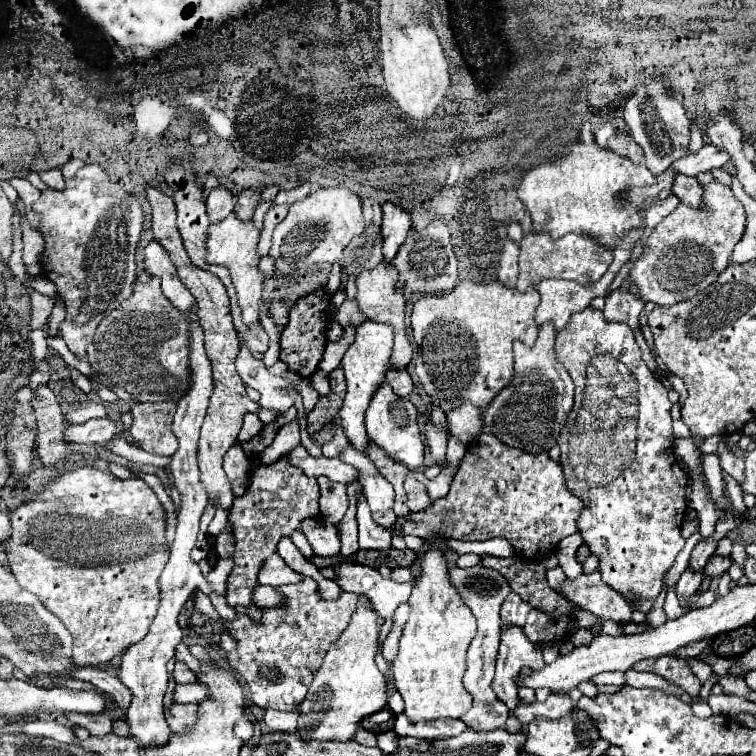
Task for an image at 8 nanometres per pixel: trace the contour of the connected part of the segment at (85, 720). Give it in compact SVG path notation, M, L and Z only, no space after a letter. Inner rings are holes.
M68 713L68 719L76 725L82 725L90 731L90 735L106 737L112 729L112 719L108 715L82 715L82 713Z

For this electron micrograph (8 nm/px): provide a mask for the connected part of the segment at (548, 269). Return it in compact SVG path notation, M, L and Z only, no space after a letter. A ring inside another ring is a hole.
M532 233L520 243L520 277L516 289L524 293L528 287L538 287L538 283L544 279L565 279L590 284L604 275L610 263L612 251L604 251L598 245L592 245L592 241L588 241L588 237L580 237L580 233L568 233L560 239L536 237L536 233Z

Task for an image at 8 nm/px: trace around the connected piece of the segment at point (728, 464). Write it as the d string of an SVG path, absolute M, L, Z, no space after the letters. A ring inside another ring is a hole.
M722 437L722 441L720 441L718 455L720 455L720 465L722 465L722 469L740 483L740 481L744 479L744 459L732 455L732 451L726 449L726 437Z

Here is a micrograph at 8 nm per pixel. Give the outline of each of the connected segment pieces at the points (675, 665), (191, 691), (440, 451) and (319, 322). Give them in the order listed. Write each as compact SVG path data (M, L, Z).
M664 655L664 657L656 657L656 659L644 659L644 661L638 661L636 665L632 665L632 669L636 671L650 671L650 673L656 673L676 685L680 685L688 695L696 697L702 689L702 683L698 681L698 677L690 671L690 667L678 659L678 657L672 657L672 655Z
M192 683L192 685L176 685L174 693L172 693L172 703L194 703L200 705L202 701L206 701L210 695L208 685L202 683Z
M428 423L426 425L426 431L424 431L424 435L426 435L426 445L428 445L428 449L430 449L430 453L432 453L432 457L434 457L434 461L436 463L444 463L444 453L446 453L446 433L444 433L444 429L440 429L440 427L434 427L432 423Z
M318 289L312 295L300 297L290 311L288 325L280 335L280 361L284 361L290 371L300 373L300 377L310 377L322 359L324 345L326 345L326 337L324 337L326 309L328 309L328 295L324 293L324 289Z

